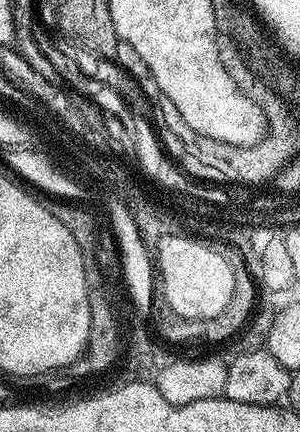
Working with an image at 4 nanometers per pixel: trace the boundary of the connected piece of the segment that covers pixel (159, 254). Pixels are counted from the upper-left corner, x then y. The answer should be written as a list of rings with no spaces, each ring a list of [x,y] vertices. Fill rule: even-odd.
[[[167,233],[168,235],[164,236],[162,240],[158,243],[158,251],[156,247],[156,271],[160,276],[160,291],[162,291],[166,296],[164,297],[165,306],[169,306],[171,304],[174,305],[178,309],[178,311],[182,312],[184,315],[214,315],[214,312],[222,310],[223,304],[226,304],[226,301],[230,297],[231,291],[231,275],[230,268],[226,267],[226,263],[222,262],[222,253],[219,250],[213,251],[212,248],[209,247],[211,244],[209,242],[203,241],[198,237],[191,237],[189,234],[183,233]]]

